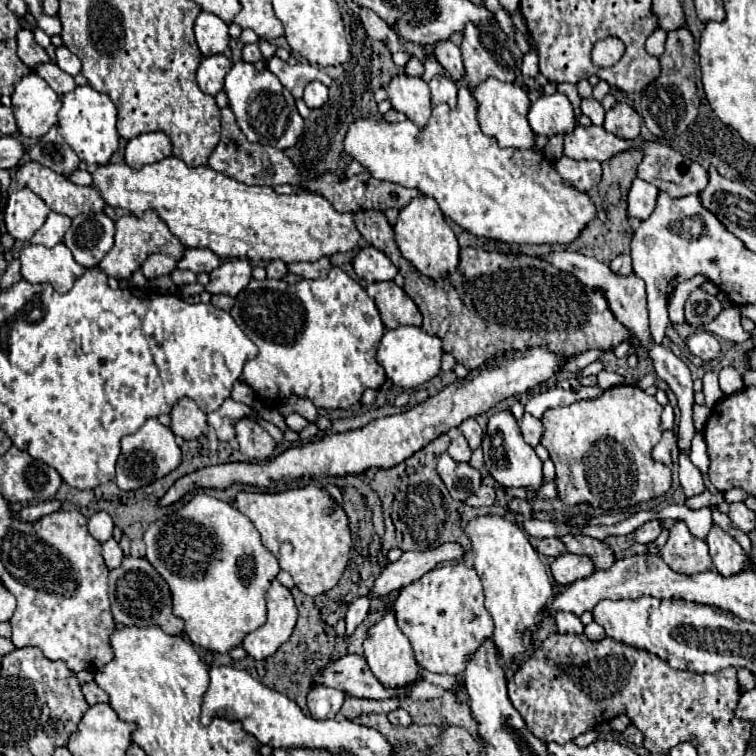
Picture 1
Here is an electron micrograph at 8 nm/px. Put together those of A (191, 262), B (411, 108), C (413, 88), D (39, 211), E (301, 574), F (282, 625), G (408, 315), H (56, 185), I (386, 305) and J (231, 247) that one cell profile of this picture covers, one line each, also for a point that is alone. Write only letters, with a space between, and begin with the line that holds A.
A
B C
D
E
F
G I
H
J

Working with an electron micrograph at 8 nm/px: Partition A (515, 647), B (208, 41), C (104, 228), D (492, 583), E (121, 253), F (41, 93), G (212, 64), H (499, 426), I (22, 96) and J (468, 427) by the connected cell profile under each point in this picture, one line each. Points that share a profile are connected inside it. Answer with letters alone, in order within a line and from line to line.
A D
B
C
E
F I
G
H
J

